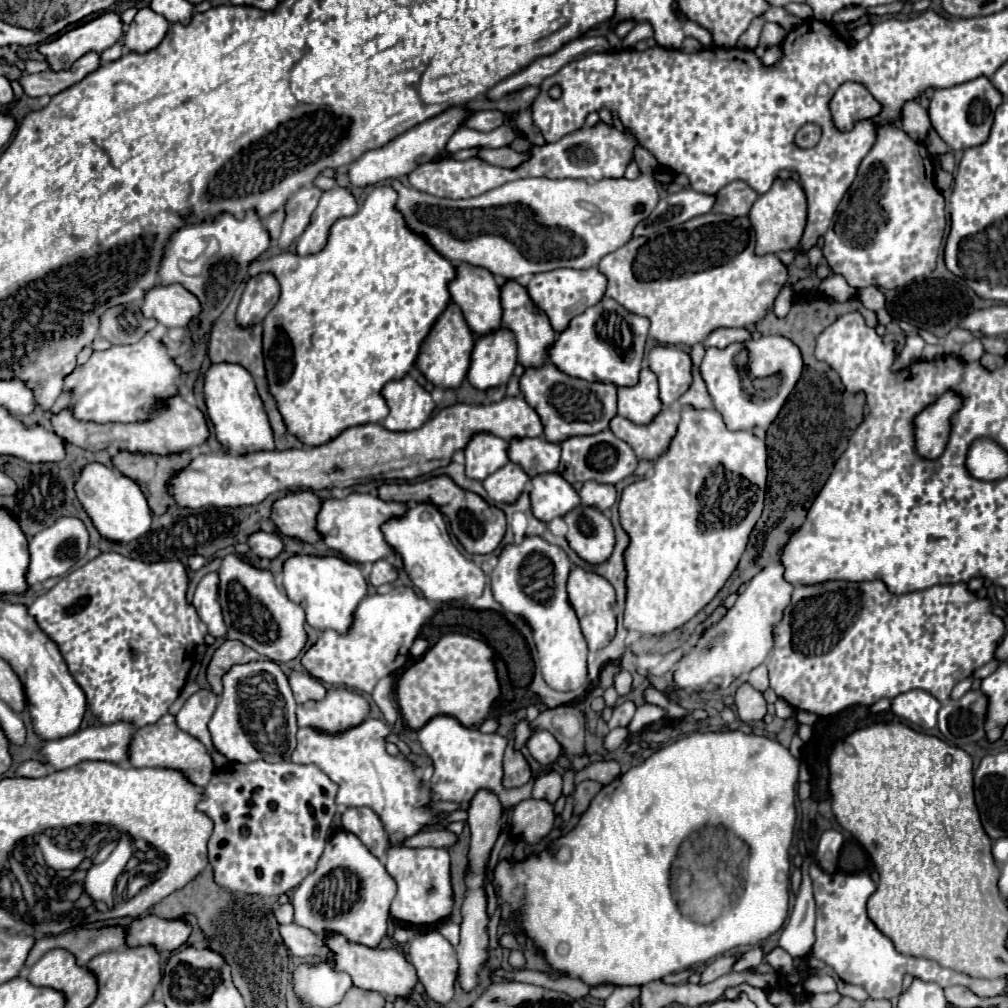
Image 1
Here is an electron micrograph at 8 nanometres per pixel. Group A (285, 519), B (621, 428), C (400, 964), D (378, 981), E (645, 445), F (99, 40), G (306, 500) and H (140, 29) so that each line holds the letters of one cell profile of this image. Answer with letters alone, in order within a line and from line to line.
A G
B E
C D
F
H

